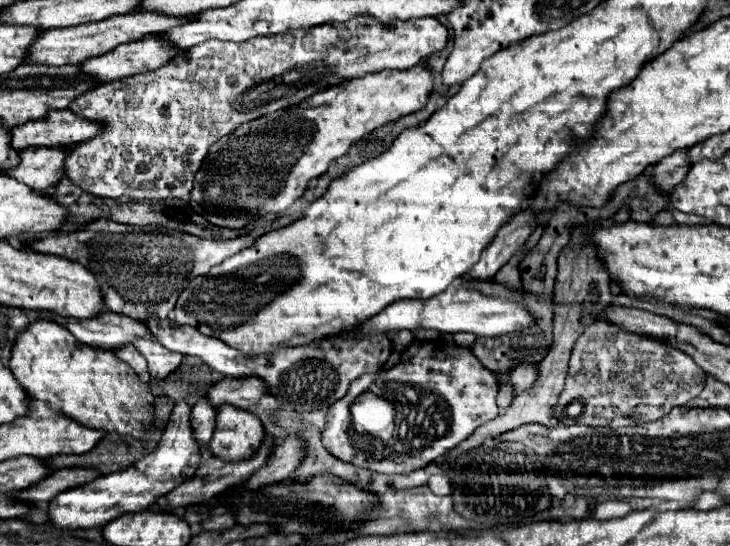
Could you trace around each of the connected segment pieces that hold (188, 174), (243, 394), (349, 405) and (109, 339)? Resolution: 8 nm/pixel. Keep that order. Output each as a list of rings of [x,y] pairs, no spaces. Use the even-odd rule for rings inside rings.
[[[356,16],[344,24],[324,24],[290,30],[276,36],[256,36],[240,44],[220,40],[202,42],[168,66],[128,76],[124,80],[114,80],[84,96],[78,96],[70,110],[78,116],[100,122],[104,130],[94,140],[78,144],[70,150],[64,162],[66,176],[82,190],[114,200],[124,198],[130,202],[140,202],[186,198],[192,190],[194,174],[198,172],[208,146],[230,134],[238,124],[250,122],[286,106],[300,104],[300,100],[312,96],[314,92],[326,90],[328,86],[340,84],[344,80],[382,70],[408,70],[420,64],[424,58],[444,50],[446,42],[448,26],[444,26],[438,18],[416,18],[408,22],[392,22],[386,26],[368,16]]]
[[[224,378],[220,382],[216,382],[206,398],[212,404],[212,408],[220,408],[222,404],[230,404],[236,406],[240,410],[248,410],[250,406],[256,406],[260,396],[266,392],[264,382],[258,378]]]
[[[416,340],[402,352],[402,358],[394,368],[382,368],[372,376],[362,376],[352,382],[344,400],[338,400],[326,414],[324,432],[321,434],[322,444],[332,456],[360,468],[382,474],[412,472],[444,456],[448,450],[466,440],[478,426],[494,420],[500,414],[496,406],[496,394],[496,376],[488,372],[476,360],[476,356],[472,356],[470,348],[458,348],[438,340]]]
[[[102,312],[98,318],[92,320],[70,318],[66,328],[80,342],[106,350],[130,346],[136,338],[152,338],[148,336],[148,328],[144,328],[142,322],[116,312]]]

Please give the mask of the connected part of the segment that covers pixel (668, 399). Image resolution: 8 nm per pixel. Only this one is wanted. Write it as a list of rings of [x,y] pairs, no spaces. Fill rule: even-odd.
[[[596,320],[582,332],[582,336],[578,338],[572,350],[566,386],[556,404],[556,418],[566,426],[584,424],[584,426],[622,428],[622,426],[632,426],[636,422],[646,424],[664,418],[676,406],[686,406],[692,398],[696,398],[702,392],[704,384],[706,384],[706,372],[678,348],[664,344],[664,340],[656,340],[656,338],[652,340],[648,336],[624,332],[622,328],[616,328],[616,324],[608,320]],[[574,402],[582,406],[582,412],[576,418],[568,416],[566,410]]]

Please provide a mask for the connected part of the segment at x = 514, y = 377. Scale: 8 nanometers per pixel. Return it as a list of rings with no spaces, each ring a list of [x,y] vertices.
[[[520,364],[520,366],[516,366],[516,368],[512,370],[512,374],[510,374],[510,380],[512,380],[512,384],[514,384],[516,394],[528,390],[528,386],[530,386],[536,378],[538,378],[538,366],[534,368],[534,366],[522,366],[522,364]]]

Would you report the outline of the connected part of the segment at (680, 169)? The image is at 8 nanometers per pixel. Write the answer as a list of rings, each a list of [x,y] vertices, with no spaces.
[[[678,150],[666,156],[660,164],[656,164],[652,172],[652,180],[656,180],[656,188],[660,188],[660,192],[670,194],[684,180],[688,170],[690,170],[690,164],[686,158],[686,150]]]

